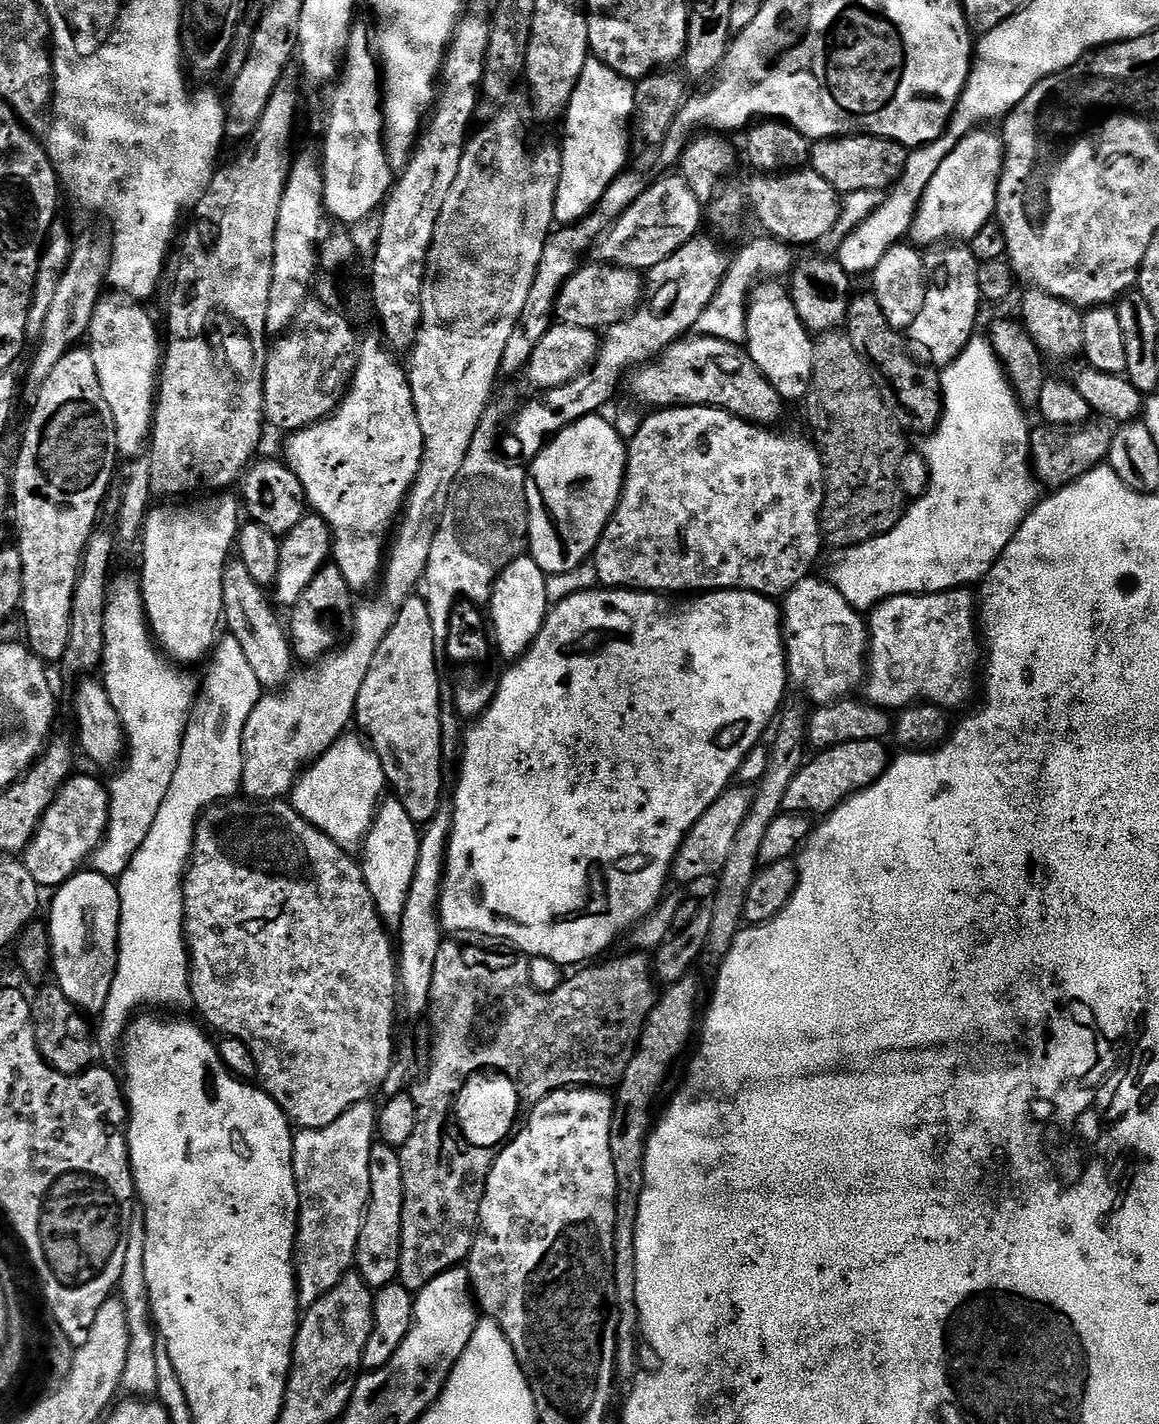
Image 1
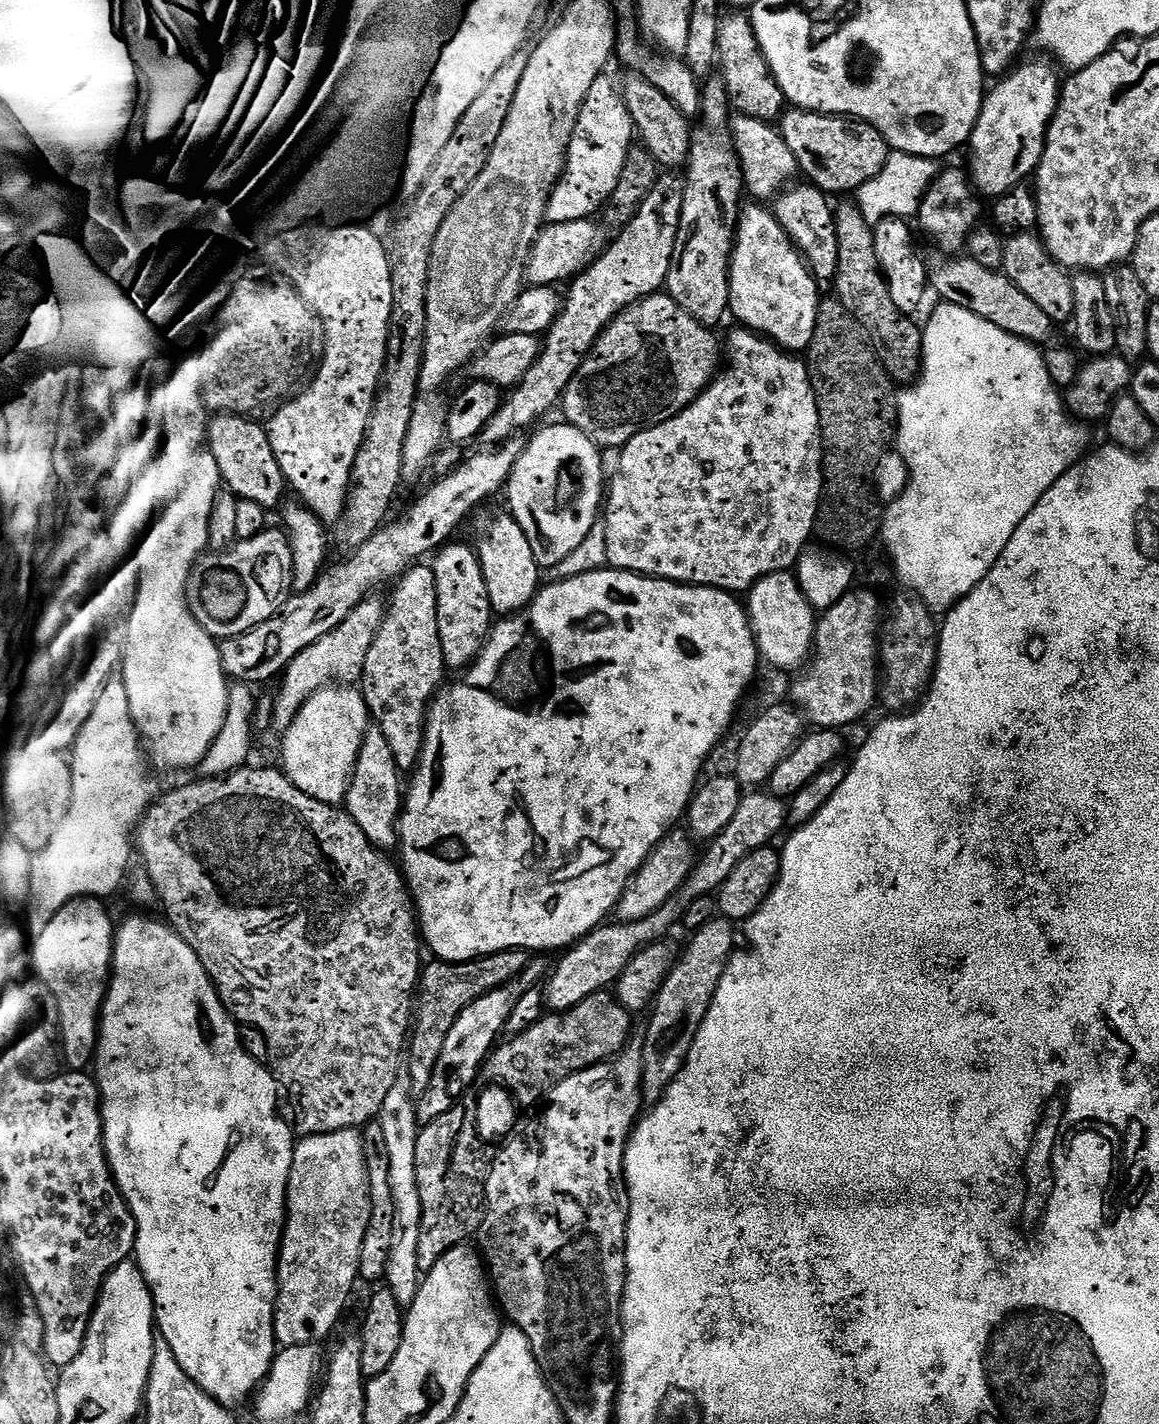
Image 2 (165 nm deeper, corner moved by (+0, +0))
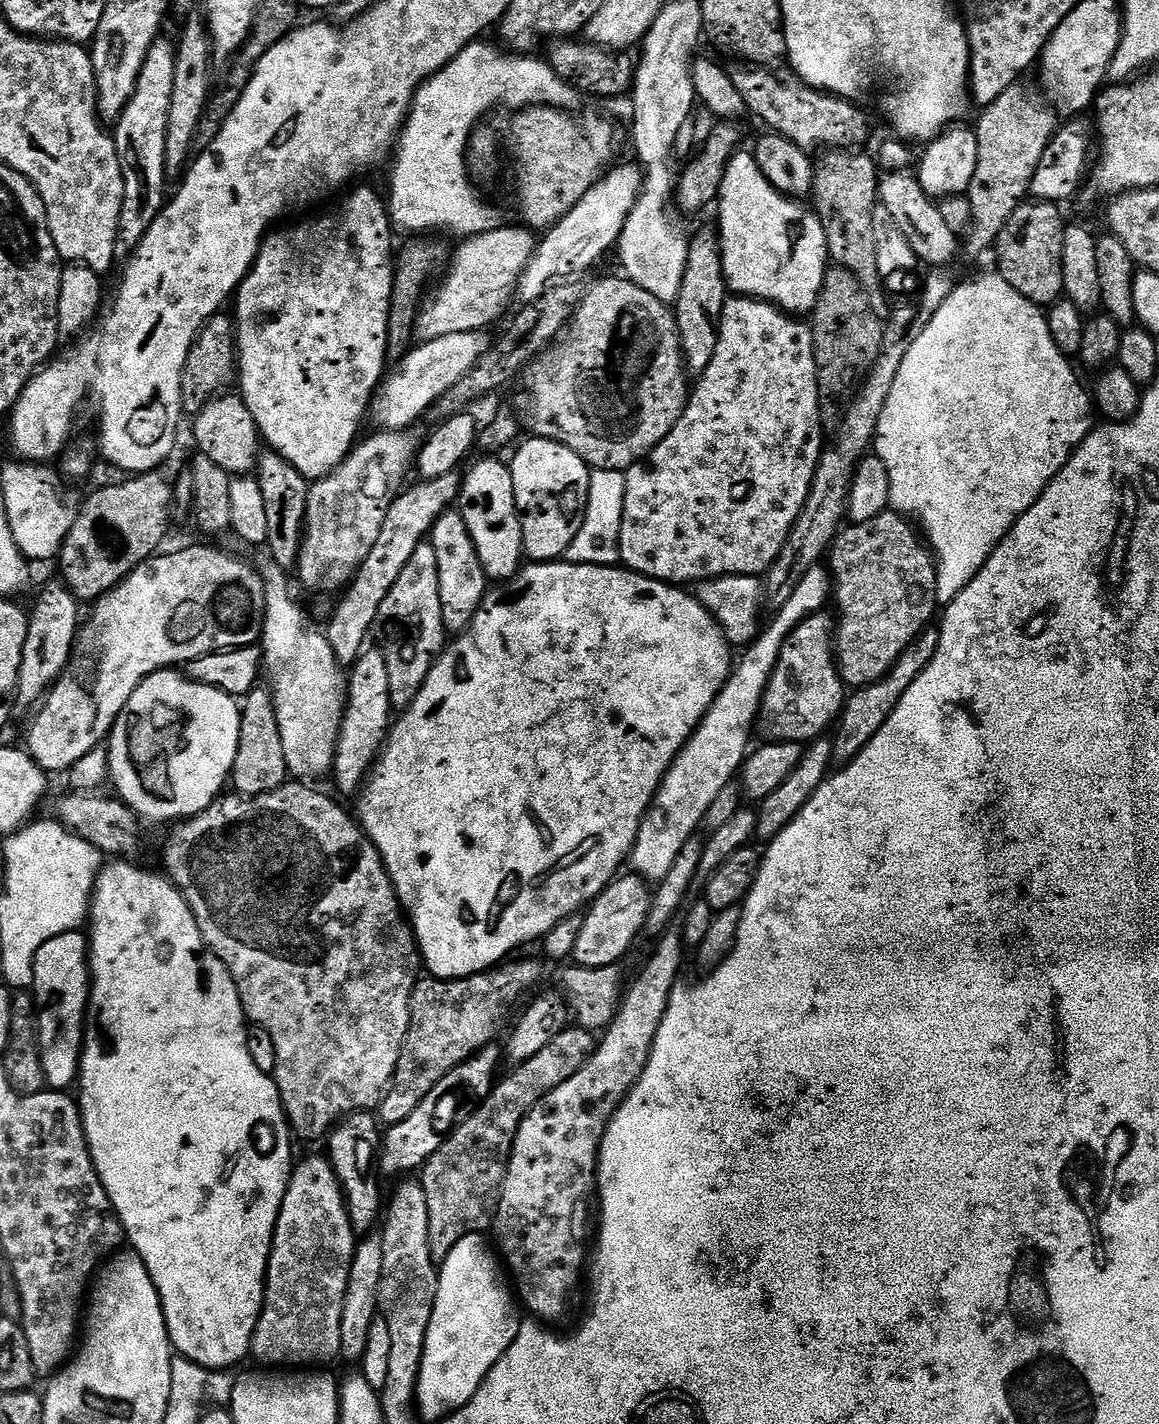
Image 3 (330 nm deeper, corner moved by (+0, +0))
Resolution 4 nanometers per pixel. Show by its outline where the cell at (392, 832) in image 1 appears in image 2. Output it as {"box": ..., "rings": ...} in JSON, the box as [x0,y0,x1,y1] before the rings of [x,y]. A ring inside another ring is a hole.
{"box":[346,730,406,850],"rings":[[[379,730],[369,731],[364,737],[364,749],[360,752],[360,761],[356,764],[356,773],[352,776],[352,786],[348,791],[346,811],[358,822],[362,834],[375,848],[389,850],[397,847],[401,839],[399,826],[406,801],[406,788],[400,785],[402,769],[394,758],[390,742]]]}

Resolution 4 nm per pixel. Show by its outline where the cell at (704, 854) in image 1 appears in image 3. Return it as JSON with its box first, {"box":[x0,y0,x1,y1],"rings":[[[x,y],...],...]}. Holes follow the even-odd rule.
{"box":[579,874,653,968],"rings":[[[639,874],[621,875],[612,881],[587,909],[579,947],[584,948],[583,963],[590,968],[620,964],[632,948],[636,935],[645,931],[648,912],[652,908],[653,893],[649,881]],[[624,876],[624,877],[623,877]]]}

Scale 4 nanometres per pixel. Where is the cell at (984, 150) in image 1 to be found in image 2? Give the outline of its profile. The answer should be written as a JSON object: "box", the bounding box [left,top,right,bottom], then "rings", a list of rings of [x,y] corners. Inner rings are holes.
{"box":[970,60,1062,197],"rings":[[[1044,60],[1023,64],[993,83],[996,84],[993,88],[991,85],[987,89],[976,129],[972,132],[970,175],[973,184],[985,197],[1002,197],[1011,188],[1021,187],[1027,181],[1024,179],[1027,176],[1029,179],[1035,173],[1044,153],[1048,128],[1060,105],[1062,79],[1056,73],[1057,65],[1047,64]]]}

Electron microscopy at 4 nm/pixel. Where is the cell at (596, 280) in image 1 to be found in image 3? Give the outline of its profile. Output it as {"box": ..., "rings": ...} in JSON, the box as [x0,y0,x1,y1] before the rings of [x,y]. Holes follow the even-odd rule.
{"box":[378,330,490,430],"rings":[[[484,330],[446,334],[446,338],[426,340],[416,346],[420,348],[413,347],[401,359],[405,360],[393,372],[391,369],[390,375],[383,381],[378,396],[380,420],[384,423],[381,425],[388,430],[407,429],[435,400],[436,403],[443,401],[445,394],[487,354],[490,347],[488,334]]]}

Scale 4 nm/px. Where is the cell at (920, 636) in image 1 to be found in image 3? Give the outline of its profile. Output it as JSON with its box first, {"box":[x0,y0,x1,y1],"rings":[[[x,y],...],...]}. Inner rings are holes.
{"box":[758,615,846,742],"rings":[[[824,615],[803,620],[782,646],[758,717],[759,727],[764,727],[772,740],[811,742],[823,737],[824,731],[837,723],[846,703],[846,685],[834,655],[834,620]]]}

